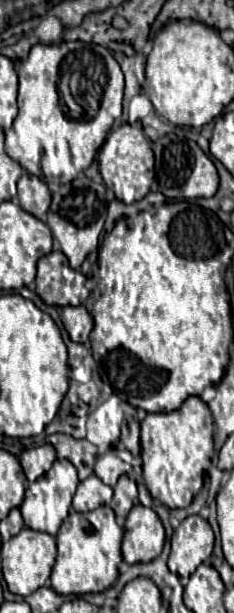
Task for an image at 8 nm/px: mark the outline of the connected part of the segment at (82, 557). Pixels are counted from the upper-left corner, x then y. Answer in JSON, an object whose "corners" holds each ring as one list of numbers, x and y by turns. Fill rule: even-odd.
{"corners":[[106,505,86,513,70,511,56,535,58,557,52,569,52,589,62,595,84,595,108,589,118,577,118,563,122,561,122,535,124,531,118,527,114,511]]}

